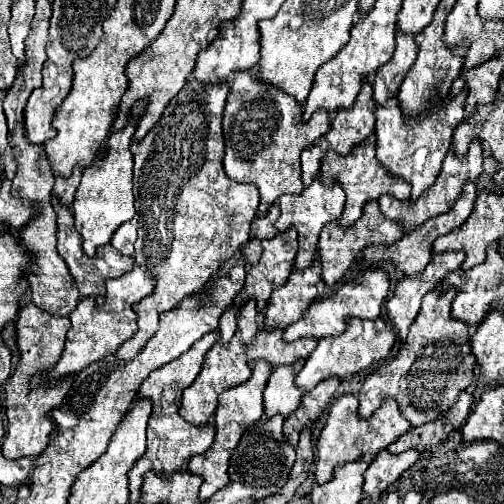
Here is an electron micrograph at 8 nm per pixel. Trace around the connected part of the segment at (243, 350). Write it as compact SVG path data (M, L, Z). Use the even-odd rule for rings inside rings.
M249 299L249 303L245 303L245 307L241 307L241 315L237 315L237 333L233 335L233 339L223 345L223 343L215 343L211 347L211 351L207 351L201 373L197 375L197 379L193 381L191 387L187 387L183 391L183 401L181 401L181 415L195 425L207 423L217 407L217 397L225 391L231 389L239 383L245 383L251 377L251 367L247 363L247 349L251 345L253 335L257 333L257 307L253 303L253 299Z

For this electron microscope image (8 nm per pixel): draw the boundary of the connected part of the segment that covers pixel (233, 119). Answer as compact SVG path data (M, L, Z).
M237 71L237 75L231 81L231 93L227 97L227 107L223 115L223 135L225 135L225 173L229 179L239 183L253 183L257 185L261 193L261 203L257 217L265 217L267 209L277 201L279 195L285 193L301 193L301 161L299 155L305 147L311 147L321 135L329 131L331 115L327 111L315 111L309 121L303 121L303 109L301 103L293 101L291 95L285 95L283 91L277 91L275 87L269 87L269 83L261 83L257 79L257 71Z

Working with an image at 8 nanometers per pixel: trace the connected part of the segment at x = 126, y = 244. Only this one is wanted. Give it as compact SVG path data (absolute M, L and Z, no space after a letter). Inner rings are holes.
M131 219L131 221L123 223L123 225L115 231L115 235L113 235L113 239L111 239L111 245L113 245L117 251L121 251L123 255L133 255L133 251L135 251L135 249L133 249L135 239L137 239L137 221Z

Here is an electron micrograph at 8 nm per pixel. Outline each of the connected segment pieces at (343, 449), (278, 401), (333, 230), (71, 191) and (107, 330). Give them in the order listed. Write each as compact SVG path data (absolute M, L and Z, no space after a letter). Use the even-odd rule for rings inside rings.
M345 393L345 395L335 397L335 401L329 409L327 423L317 439L317 463L315 463L317 481L315 483L319 483L319 485L327 483L333 477L333 469L337 465L357 461L361 455L365 455L367 459L373 459L381 449L387 449L409 427L411 425L399 413L395 399L385 399L385 403L381 403L381 407L369 419L361 419L357 415L357 395Z
M297 359L297 363L275 367L267 387L265 387L265 415L273 417L277 413L291 415L301 405L303 391L295 387L295 375L303 369L305 359Z
M373 199L373 203L365 205L361 219L357 219L357 223L353 223L353 227L341 227L339 221L327 223L319 237L319 255L323 261L323 281L329 287L333 287L345 275L345 271L351 267L351 263L363 253L365 247L369 247L371 243L395 243L397 239L403 237L403 233L405 231L401 227L401 223L393 223L393 219L385 219L385 215L381 215L377 199Z
M77 167L77 171L73 171L73 175L69 179L57 179L55 177L55 187L53 187L53 193L57 193L65 205L71 207L71 201L75 197L75 191L79 187L79 179L81 179L81 169Z
M135 265L129 273L117 277L117 279L107 279L105 285L107 285L107 295L105 295L103 305L97 305L95 297L89 295L89 297L83 297L77 303L75 311L69 315L71 329L67 331L65 349L63 349L59 363L49 371L49 379L61 379L63 375L71 375L71 373L85 369L93 361L99 361L105 355L117 351L119 345L137 331L133 303L147 297L153 291L155 277L149 275L147 267Z

